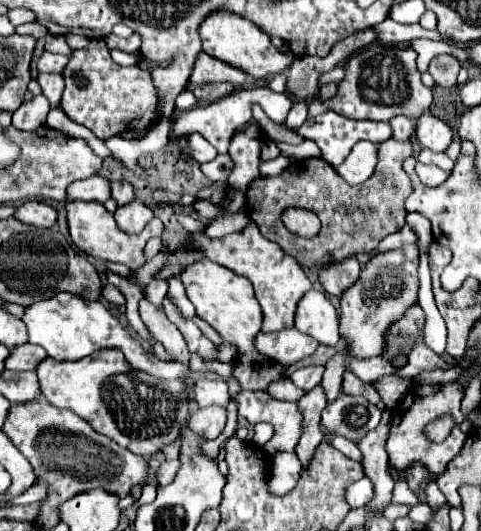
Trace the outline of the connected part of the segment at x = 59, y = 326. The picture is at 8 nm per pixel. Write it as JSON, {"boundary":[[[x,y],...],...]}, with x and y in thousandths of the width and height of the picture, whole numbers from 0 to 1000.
{"boundary":[[[127,548],[127,552],[110,556],[106,563],[64,571],[52,582],[52,593],[44,601],[56,612],[60,646],[85,650],[102,672],[123,676],[123,680],[131,680],[131,676],[156,680],[156,676],[189,669],[202,657],[243,653],[256,661],[260,676],[268,680],[268,687],[281,699],[297,699],[322,714],[372,714],[389,708],[401,721],[420,712],[464,716],[455,706],[437,699],[405,701],[391,691],[380,691],[376,684],[326,676],[314,661],[306,661],[306,653],[297,653],[285,638],[272,635],[272,627],[252,612],[252,605],[210,567],[181,567],[164,556]]]}

